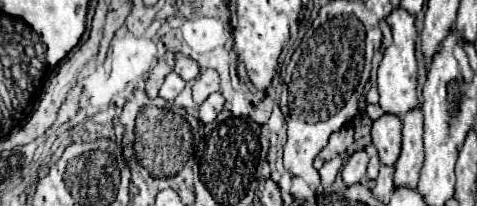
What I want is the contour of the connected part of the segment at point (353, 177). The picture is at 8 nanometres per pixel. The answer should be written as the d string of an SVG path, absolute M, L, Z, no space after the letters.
M365 149L351 153L349 159L345 161L343 169L341 169L343 183L345 183L345 185L349 185L349 183L359 183L359 181L365 177L367 163L369 163L369 155L367 155Z

